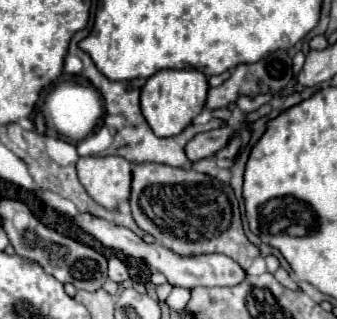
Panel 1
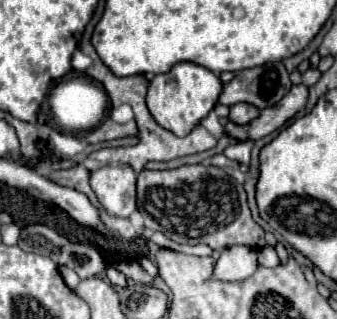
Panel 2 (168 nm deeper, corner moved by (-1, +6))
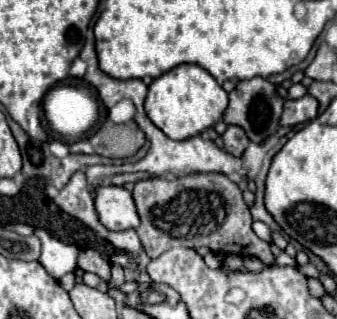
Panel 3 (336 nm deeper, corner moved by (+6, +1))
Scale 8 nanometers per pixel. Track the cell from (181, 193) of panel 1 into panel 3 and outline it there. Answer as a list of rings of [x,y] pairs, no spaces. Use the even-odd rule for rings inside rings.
[[[186,174],[180,178],[150,178],[134,184],[134,202],[140,216],[138,236],[150,258],[162,252],[186,246],[206,246],[216,254],[256,256],[264,264],[272,264],[270,244],[260,240],[252,230],[252,216],[242,198],[240,188],[224,174]]]

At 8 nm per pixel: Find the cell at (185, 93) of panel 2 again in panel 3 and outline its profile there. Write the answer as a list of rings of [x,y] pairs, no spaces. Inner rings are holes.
[[[180,64],[154,78],[148,86],[148,96],[144,102],[152,124],[172,140],[186,140],[214,126],[214,122],[222,118],[224,106],[228,106],[228,94],[204,68],[196,64]]]

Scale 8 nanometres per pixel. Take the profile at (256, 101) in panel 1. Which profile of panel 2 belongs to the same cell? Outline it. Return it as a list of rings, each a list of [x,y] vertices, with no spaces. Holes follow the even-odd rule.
[[[237,103],[231,107],[231,115],[229,121],[235,121],[235,125],[247,125],[247,121],[253,121],[255,117],[259,117],[259,109],[247,103]]]

